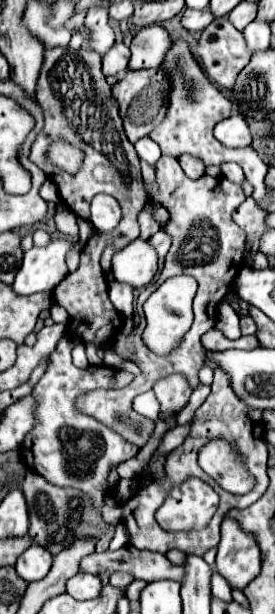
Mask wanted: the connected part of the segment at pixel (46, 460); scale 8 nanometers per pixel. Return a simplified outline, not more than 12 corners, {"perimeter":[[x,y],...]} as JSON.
{"perimeter":[[66,335],[32,390],[24,464],[96,506],[110,468],[138,446],[74,406],[132,374],[72,364]]}

